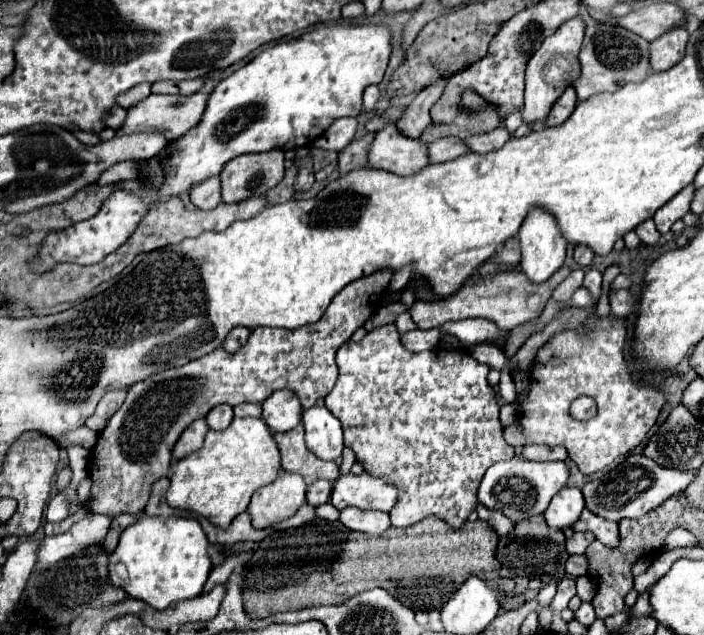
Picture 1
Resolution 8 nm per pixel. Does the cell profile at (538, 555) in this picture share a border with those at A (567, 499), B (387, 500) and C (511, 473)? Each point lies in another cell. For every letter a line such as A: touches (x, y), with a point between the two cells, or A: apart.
A: touches (548, 525)
B: apart
C: touches (529, 518)

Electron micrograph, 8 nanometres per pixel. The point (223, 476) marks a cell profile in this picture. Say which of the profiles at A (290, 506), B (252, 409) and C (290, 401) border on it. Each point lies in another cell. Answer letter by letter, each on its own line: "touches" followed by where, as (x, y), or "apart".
A: touches (260, 487)
B: touches (247, 416)
C: touches (266, 425)

